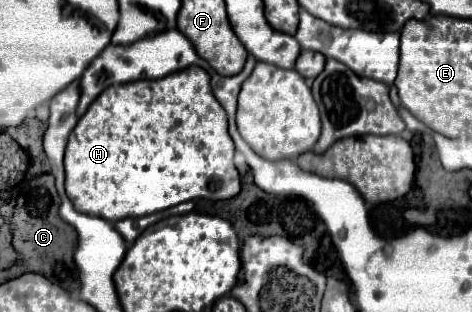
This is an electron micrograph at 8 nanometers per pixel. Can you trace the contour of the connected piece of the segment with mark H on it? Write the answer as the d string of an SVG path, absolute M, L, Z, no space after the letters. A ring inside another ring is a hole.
M189 66L159 80L117 84L101 92L69 136L65 152L65 190L77 212L109 222L161 212L193 198L227 200L241 190L233 152L227 116L213 96L209 74L199 66Z

